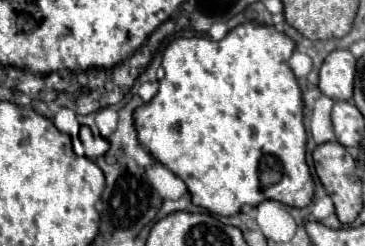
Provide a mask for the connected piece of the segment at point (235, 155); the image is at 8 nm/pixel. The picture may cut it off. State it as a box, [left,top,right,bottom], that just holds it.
[135,24,313,216]

